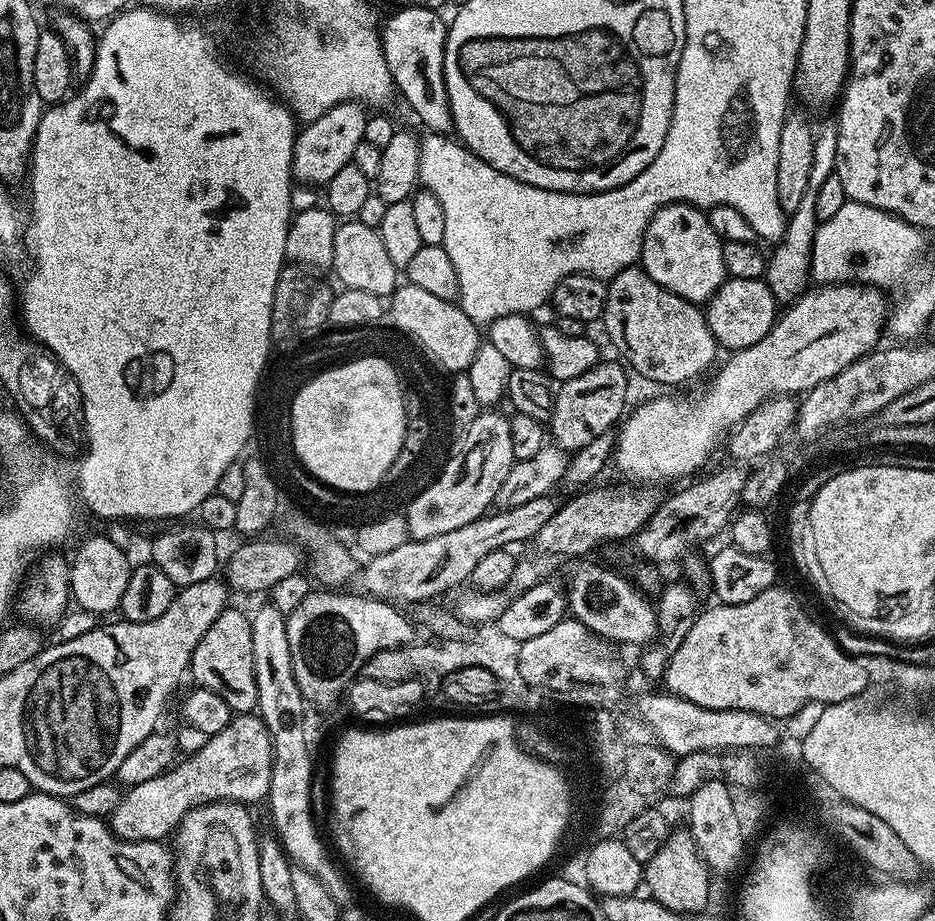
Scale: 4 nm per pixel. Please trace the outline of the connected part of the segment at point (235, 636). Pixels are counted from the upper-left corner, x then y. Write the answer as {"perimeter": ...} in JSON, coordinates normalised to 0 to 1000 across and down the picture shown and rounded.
{"perimeter":[[[245,658],[237,667],[233,667],[233,671],[229,671],[229,680],[225,680],[225,684],[220,684],[216,697],[212,697],[212,701],[205,707],[203,734],[210,737],[209,742],[213,746],[229,749],[229,754],[240,758],[249,774],[252,775],[268,774],[274,768],[274,759],[276,758],[274,737],[272,736],[272,697],[267,693],[268,683],[270,674],[266,666],[264,663],[262,666],[256,664],[251,658]]]}

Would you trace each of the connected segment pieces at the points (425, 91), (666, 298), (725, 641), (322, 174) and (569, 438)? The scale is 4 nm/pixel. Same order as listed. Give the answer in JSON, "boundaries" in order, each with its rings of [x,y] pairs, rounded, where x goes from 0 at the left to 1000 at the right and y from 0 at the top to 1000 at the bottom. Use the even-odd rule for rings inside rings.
{"boundaries":[[[[429,8],[429,13],[420,15],[409,26],[411,59],[415,62],[415,75],[419,77],[419,86],[426,92],[426,100],[436,107],[436,113],[445,117],[451,134],[462,145],[479,145],[484,142],[483,116],[479,114],[479,99],[475,88],[475,48],[479,43],[479,26],[471,18],[472,14],[464,9]]],[[[684,289],[665,293],[649,305],[649,311],[646,360],[672,390],[670,395],[676,404],[702,417],[732,417],[763,398],[768,375],[764,363],[759,363],[757,346],[745,331],[699,306]]],[[[827,636],[815,641],[815,645],[811,645],[811,649],[802,649],[802,654],[794,654],[793,656],[771,656],[763,655],[763,660],[757,660],[748,666],[742,675],[742,680],[738,680],[738,688],[734,688],[734,693],[729,697],[729,701],[725,701],[725,706],[721,707],[719,713],[716,714],[714,722],[711,723],[711,730],[708,737],[709,745],[714,747],[713,750],[721,756],[728,756],[730,760],[742,762],[752,769],[759,771],[798,771],[799,773],[809,773],[813,777],[819,777],[827,783],[835,784],[842,777],[847,777],[855,771],[859,764],[875,764],[874,767],[882,767],[892,763],[898,763],[905,759],[913,759],[923,757],[927,748],[930,747],[926,729],[918,723],[916,713],[907,711],[902,707],[888,689],[887,683],[881,683],[879,679],[872,678],[866,670],[860,666],[858,657],[851,653],[851,647],[847,643],[842,643],[835,636]]],[[[381,111],[363,113],[349,119],[349,124],[338,130],[328,131],[320,140],[312,173],[312,190],[322,201],[350,202],[366,180],[376,177],[379,163],[383,163],[391,145],[395,123],[388,119]]],[[[643,392],[625,406],[602,414],[595,425],[594,444],[588,457],[588,473],[596,485],[606,491],[622,488],[644,470],[653,468],[666,453],[672,426],[668,398]]]]}

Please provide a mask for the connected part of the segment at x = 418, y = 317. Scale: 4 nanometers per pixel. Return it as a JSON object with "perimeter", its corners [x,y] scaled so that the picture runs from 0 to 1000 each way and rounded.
{"perimeter":[[[435,306],[429,307],[417,322],[418,355],[422,359],[440,367],[448,381],[457,385],[479,406],[499,405],[503,393],[511,384],[516,372],[514,357],[492,336],[491,329],[468,324]]]}

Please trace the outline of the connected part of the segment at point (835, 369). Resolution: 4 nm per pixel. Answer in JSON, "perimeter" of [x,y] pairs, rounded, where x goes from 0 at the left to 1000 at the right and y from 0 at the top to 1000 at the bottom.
{"perimeter":[[[914,306],[870,312],[867,315],[861,316],[859,321],[852,321],[851,325],[846,327],[840,334],[843,336],[841,336],[840,339],[837,336],[837,338],[831,342],[829,354],[824,358],[824,363],[819,363],[819,367],[815,367],[815,371],[806,371],[806,376],[798,376],[793,382],[783,382],[782,385],[780,385],[780,391],[776,392],[770,401],[768,401],[769,398],[765,401],[765,404],[767,403],[766,409],[754,419],[753,427],[745,432],[742,439],[739,439],[738,435],[729,430],[702,430],[698,434],[693,434],[690,439],[682,440],[676,448],[673,446],[670,455],[661,465],[662,469],[657,488],[657,508],[659,504],[660,510],[663,511],[665,516],[676,517],[675,524],[680,528],[702,528],[705,527],[705,521],[723,521],[726,517],[737,516],[736,518],[739,518],[741,515],[748,514],[750,511],[748,508],[752,506],[757,494],[759,494],[765,486],[766,481],[768,481],[770,477],[773,479],[788,460],[794,459],[811,441],[815,441],[817,434],[821,434],[825,430],[847,430],[848,428],[852,428],[851,426],[862,428],[871,419],[883,415],[883,410],[892,410],[892,406],[901,406],[901,402],[905,402],[905,397],[909,397],[918,389],[922,389],[928,382],[934,381],[934,379],[942,372],[941,364],[948,360],[948,349],[952,343],[952,326],[942,314]]]}

